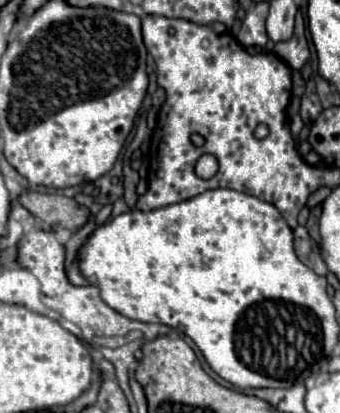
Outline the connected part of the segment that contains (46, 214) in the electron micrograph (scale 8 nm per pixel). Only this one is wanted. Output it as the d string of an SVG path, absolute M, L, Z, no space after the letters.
M29 191L17 199L23 203L37 219L51 227L63 227L69 231L81 229L89 217L91 211L87 207L79 207L75 199L67 199L61 195L45 195L37 191Z

